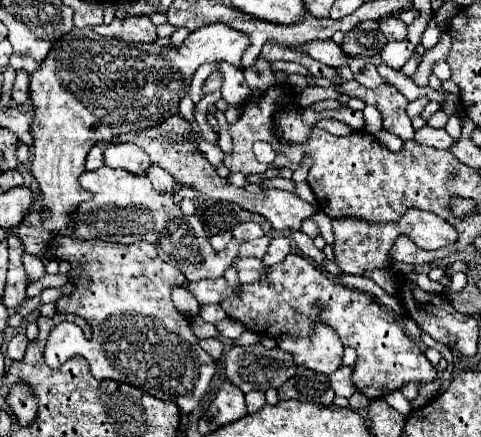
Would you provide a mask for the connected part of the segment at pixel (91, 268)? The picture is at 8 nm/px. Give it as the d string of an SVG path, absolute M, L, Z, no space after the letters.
M58 234L50 256L54 260L68 260L72 264L70 280L78 284L72 294L56 300L56 310L82 316L92 324L94 336L92 340L86 340L84 334L82 340L48 340L44 348L46 364L60 368L68 358L80 354L88 360L94 378L128 382L160 400L178 404L182 414L190 414L208 392L216 362L200 348L188 316L170 298L172 290L186 282L186 276L162 262L156 246L150 242L124 246L114 242L82 242Z

